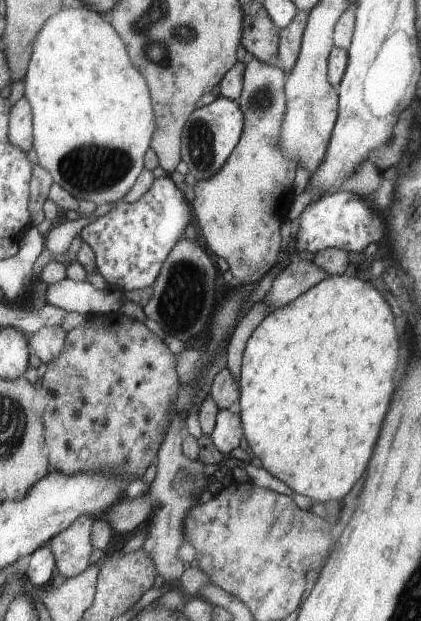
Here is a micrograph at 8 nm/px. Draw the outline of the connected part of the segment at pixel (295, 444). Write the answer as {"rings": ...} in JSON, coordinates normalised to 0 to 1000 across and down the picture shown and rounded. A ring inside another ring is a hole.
{"rings":[[[781,443],[755,454],[701,483],[656,496],[634,507],[606,528],[589,546],[568,605],[570,622],[570,665],[575,686],[584,696],[587,712],[601,731],[620,741],[625,754],[653,770],[677,776],[705,795],[741,802],[748,810],[786,815],[796,805],[819,802],[819,795],[838,786],[838,779],[862,767],[872,744],[886,731],[886,718],[900,705],[910,673],[924,660],[929,638],[938,631],[938,593],[948,583],[948,535],[938,525],[938,509],[929,493],[910,480],[910,472],[886,464],[886,457],[853,444]]]}

